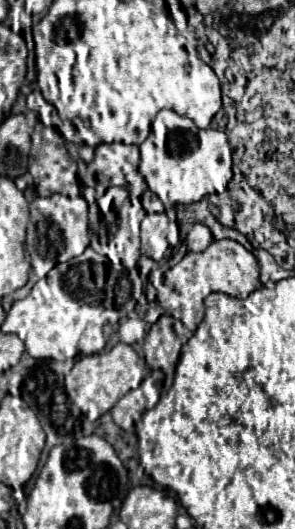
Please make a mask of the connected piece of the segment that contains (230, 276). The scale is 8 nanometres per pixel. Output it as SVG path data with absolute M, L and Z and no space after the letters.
M212 241L202 253L188 251L180 263L164 273L164 287L158 291L158 305L164 309L164 313L170 311L172 317L180 319L184 326L194 332L204 317L204 299L210 293L220 291L230 297L246 299L256 289L260 281L258 277L260 267L252 251L242 247L238 241Z

